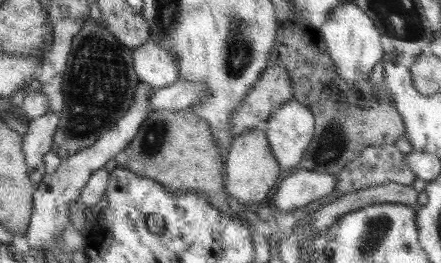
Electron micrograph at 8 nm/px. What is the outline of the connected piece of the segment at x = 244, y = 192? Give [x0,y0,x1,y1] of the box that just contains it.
[225,127,281,205]

